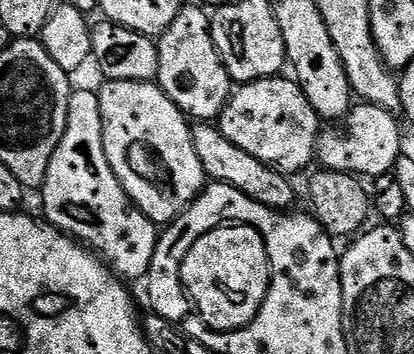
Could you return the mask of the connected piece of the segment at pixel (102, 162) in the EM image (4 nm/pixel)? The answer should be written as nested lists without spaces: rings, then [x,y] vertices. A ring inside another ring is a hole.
[[[73,89],[70,108],[66,112],[66,132],[62,140],[58,140],[54,156],[50,156],[43,194],[43,217],[57,230],[99,255],[117,278],[143,279],[147,275],[150,260],[154,260],[158,226],[137,206],[133,206],[118,176],[114,176],[110,160],[106,160],[102,140],[102,108],[95,89]]]

